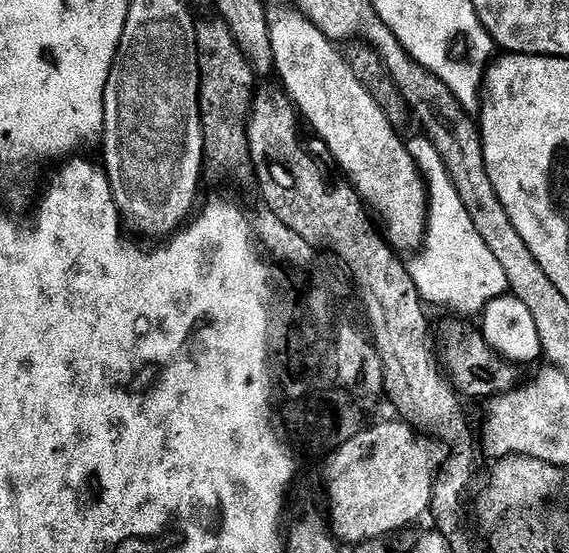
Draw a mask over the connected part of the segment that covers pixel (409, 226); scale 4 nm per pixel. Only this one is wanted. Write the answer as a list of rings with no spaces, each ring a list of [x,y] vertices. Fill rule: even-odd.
[[[298,37],[294,45],[298,49],[286,49],[286,53],[298,57],[298,65],[286,65],[286,69],[302,69],[302,81],[298,85],[306,89],[302,93],[302,105],[310,113],[305,124],[314,121],[312,125],[318,125],[326,133],[325,144],[330,147],[335,163],[346,172],[345,180],[358,190],[391,248],[402,255],[421,250],[426,239],[428,186],[420,165],[418,169],[413,155],[398,138],[395,122],[384,115],[376,99],[356,79],[337,44],[332,49],[326,49],[326,45],[306,45],[302,49],[302,37]],[[306,97],[314,97],[314,105]],[[372,179],[382,183],[370,183]]]

